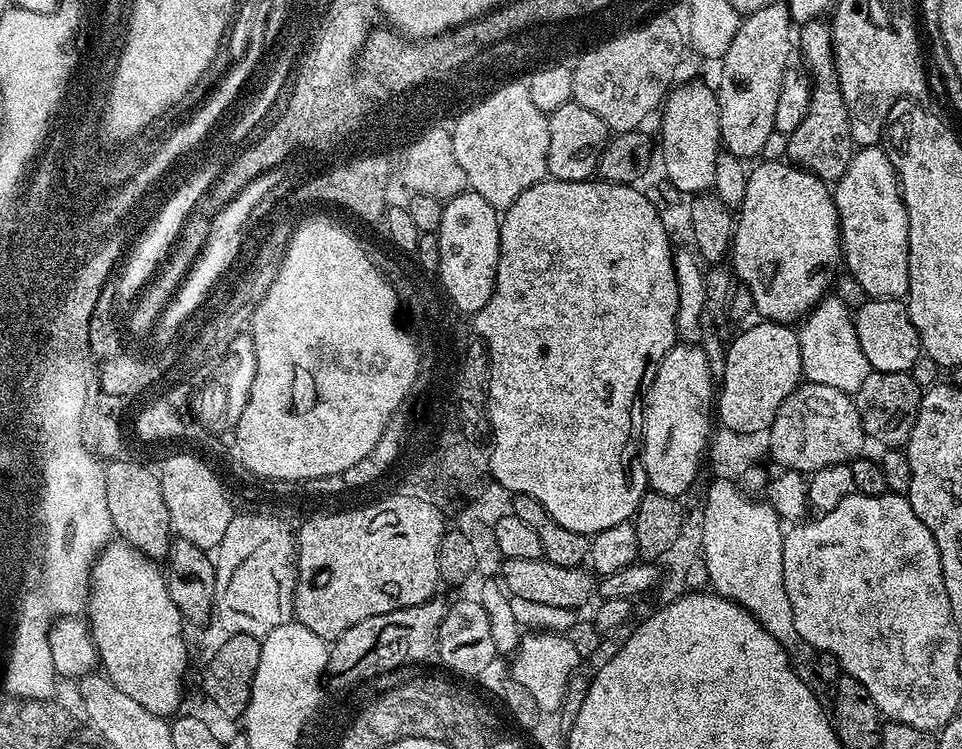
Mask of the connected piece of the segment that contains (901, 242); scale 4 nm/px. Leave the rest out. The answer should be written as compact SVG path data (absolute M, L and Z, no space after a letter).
M873 146L870 148L860 148L853 151L852 161L846 170L846 174L842 174L840 180L834 184L834 199L836 201L836 209L840 215L840 243L842 245L842 260L846 265L847 275L856 279L858 286L862 286L862 290L866 290L869 298L877 300L904 300L908 294L910 286L910 262L908 261L908 211L904 205L904 195L900 193L900 178L896 174L896 168L890 162L887 151L883 147Z

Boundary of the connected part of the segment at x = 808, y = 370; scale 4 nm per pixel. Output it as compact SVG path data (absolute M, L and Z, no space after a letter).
M835 294L821 300L804 317L798 335L803 379L809 384L834 386L834 390L855 394L873 371L866 362L866 354L862 354L862 346L858 346L853 309L847 308Z

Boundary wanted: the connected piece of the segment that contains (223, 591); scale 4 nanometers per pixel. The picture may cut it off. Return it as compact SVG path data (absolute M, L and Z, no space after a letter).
M249 517L230 522L219 548L215 549L216 592L214 616L220 619L225 633L265 637L278 626L291 624L296 607L296 568L292 565L292 540L281 524L274 520Z

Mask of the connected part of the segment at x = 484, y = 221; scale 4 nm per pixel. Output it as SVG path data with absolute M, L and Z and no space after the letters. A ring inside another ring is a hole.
M465 190L453 200L447 201L442 210L441 226L438 231L440 237L440 271L438 282L446 286L456 304L461 304L465 310L476 311L490 302L490 294L494 294L494 282L498 270L498 258L500 257L500 221L497 209L486 202L478 193Z

